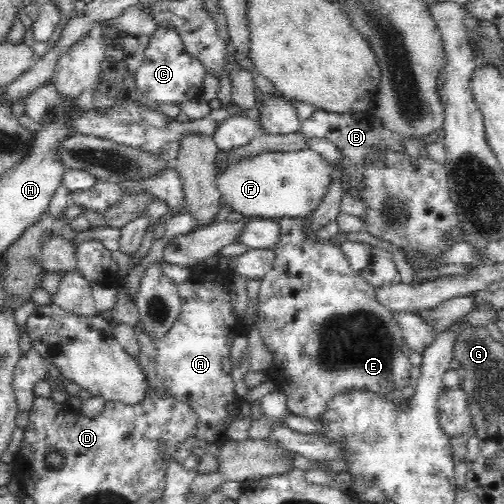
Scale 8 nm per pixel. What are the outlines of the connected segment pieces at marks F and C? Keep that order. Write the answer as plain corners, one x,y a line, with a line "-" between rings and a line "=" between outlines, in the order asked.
312,150
266,152
258,158
232,164
218,174
221,206
231,206
232,211
246,217
299,220
310,216
324,200
332,182
332,171
334,167
=
172,25
159,26
154,31
154,34
150,36
150,44
144,52
144,60
136,69
134,83
136,83
138,95
151,107
156,107
157,104
166,104
166,102
178,106
182,102
194,100
202,94
206,76
204,63
198,61
198,57
194,57
190,51
186,51
180,34

